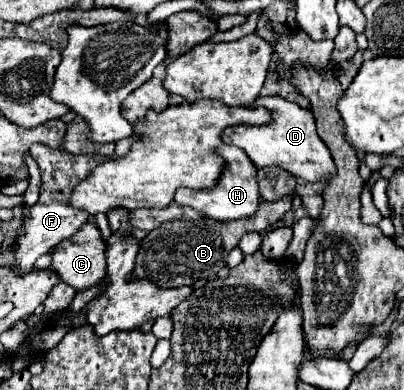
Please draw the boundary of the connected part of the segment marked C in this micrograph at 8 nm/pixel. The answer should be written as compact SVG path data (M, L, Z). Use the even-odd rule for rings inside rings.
M85 224L75 236L71 236L69 240L63 240L55 254L53 254L53 270L59 274L59 278L73 286L75 290L85 290L85 288L91 288L91 286L97 286L101 284L101 280L107 276L107 244L105 240L101 238L101 232L95 224Z

